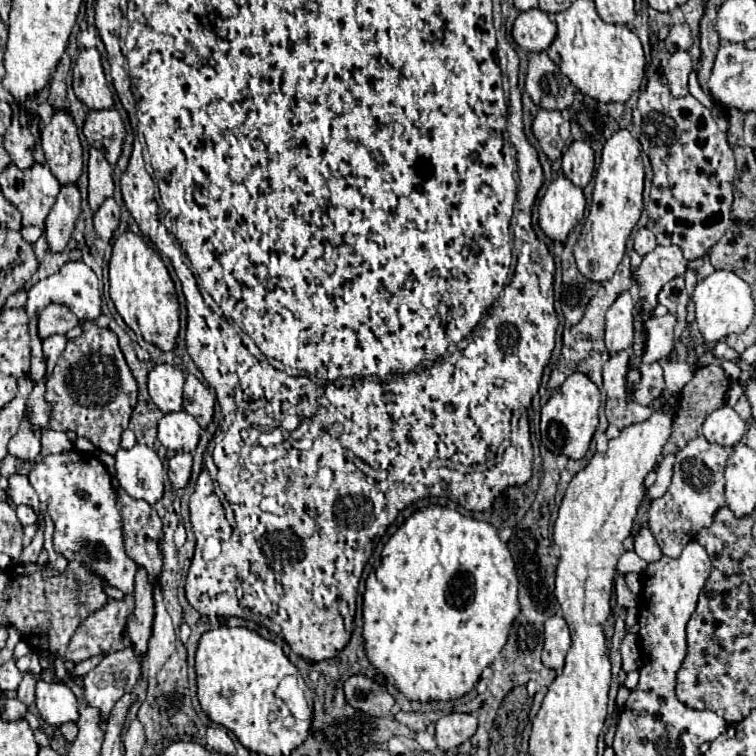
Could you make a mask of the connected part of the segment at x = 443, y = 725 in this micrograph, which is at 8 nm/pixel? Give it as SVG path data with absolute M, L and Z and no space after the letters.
M448 714L436 722L436 742L444 752L454 750L456 746L470 740L476 732L476 718L470 714Z

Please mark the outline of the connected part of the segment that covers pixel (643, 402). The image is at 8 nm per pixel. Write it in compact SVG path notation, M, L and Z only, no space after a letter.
M658 362L638 364L638 370L642 372L642 378L634 386L634 400L640 406L652 406L662 396L662 392L666 390L664 376L662 376L662 366Z

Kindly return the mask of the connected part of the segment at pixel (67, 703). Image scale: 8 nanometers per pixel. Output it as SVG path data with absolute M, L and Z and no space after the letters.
M36 682L36 708L50 726L78 720L78 700L74 692L58 682Z

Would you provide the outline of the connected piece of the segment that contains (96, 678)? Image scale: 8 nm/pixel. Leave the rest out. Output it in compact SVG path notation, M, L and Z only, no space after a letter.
M128 646L124 650L118 650L114 654L108 654L94 670L90 670L84 676L82 688L84 688L84 698L88 706L94 706L102 712L102 720L110 714L110 710L114 708L114 704L126 694L134 690L134 684L140 678L140 658L138 654L134 654L134 648Z

